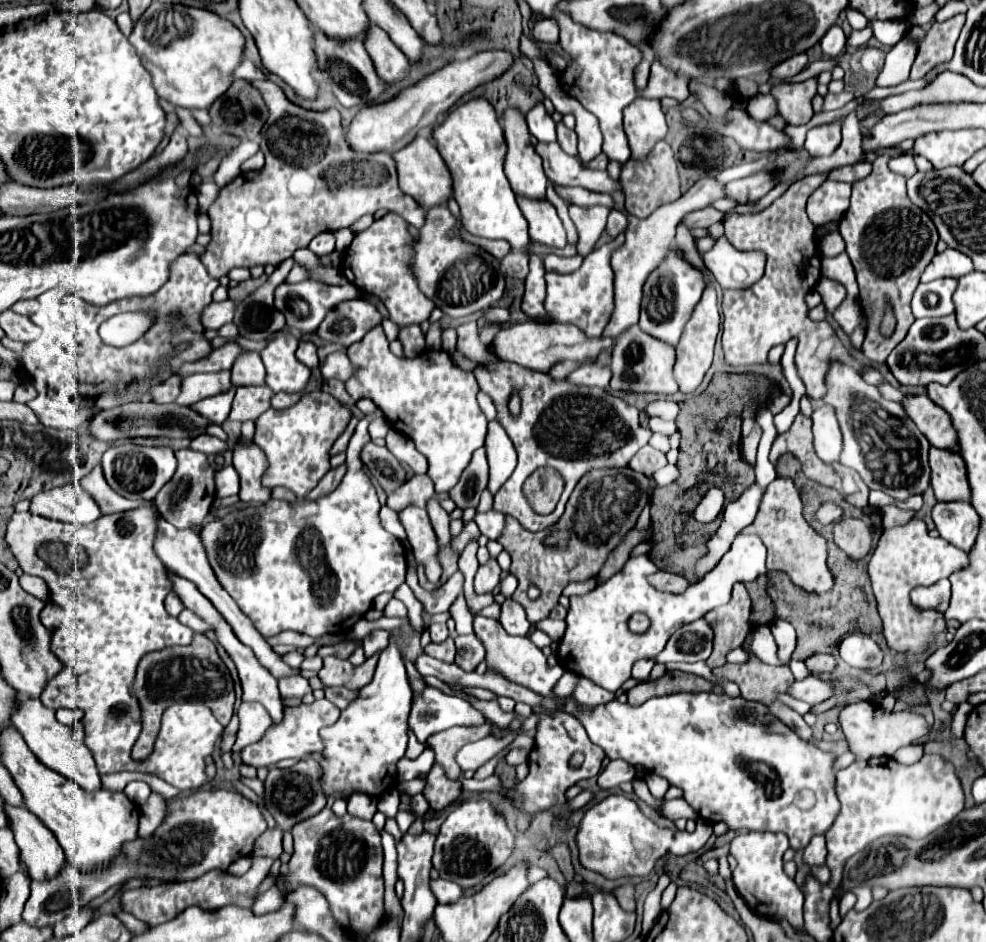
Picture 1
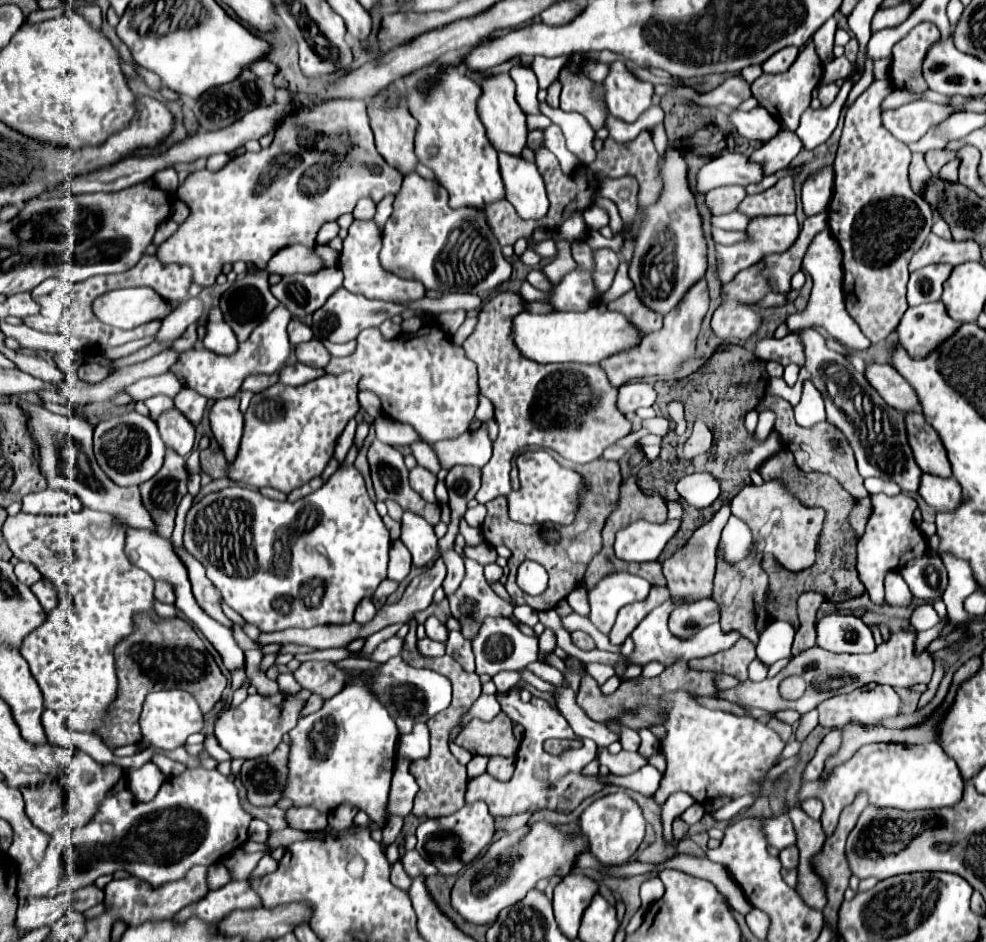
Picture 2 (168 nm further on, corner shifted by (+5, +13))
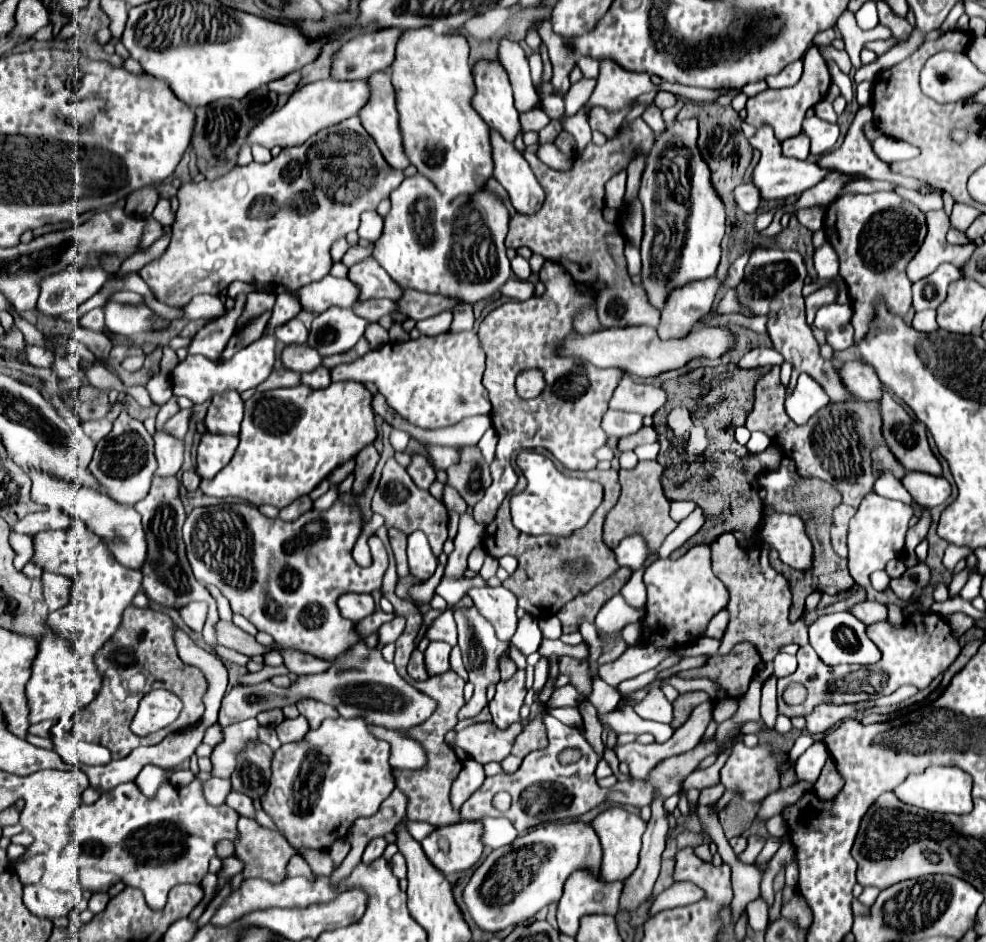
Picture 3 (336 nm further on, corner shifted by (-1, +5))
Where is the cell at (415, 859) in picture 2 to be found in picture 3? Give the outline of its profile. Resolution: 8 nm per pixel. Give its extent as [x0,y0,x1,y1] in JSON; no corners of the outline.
[389,852,407,880]

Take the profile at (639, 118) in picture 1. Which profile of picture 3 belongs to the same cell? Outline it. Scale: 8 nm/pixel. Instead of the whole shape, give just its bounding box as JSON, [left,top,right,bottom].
[587,62,653,112]

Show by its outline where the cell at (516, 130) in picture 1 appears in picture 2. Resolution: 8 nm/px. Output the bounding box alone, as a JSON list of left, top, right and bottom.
[479,74,527,156]

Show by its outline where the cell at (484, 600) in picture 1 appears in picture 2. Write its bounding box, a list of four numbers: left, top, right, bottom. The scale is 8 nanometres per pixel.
[447,552,513,642]

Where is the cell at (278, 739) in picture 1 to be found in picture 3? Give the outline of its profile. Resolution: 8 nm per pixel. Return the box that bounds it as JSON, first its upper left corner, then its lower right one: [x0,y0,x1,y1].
[211,718,261,778]

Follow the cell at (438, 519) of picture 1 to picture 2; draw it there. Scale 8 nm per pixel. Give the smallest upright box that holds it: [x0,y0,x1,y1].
[409,466,437,502]

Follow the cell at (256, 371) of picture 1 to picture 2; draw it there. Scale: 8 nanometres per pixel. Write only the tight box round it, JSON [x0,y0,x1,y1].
[201,308,237,354]

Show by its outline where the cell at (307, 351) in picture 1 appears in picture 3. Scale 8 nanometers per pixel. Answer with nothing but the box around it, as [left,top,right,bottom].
[279,320,307,344]

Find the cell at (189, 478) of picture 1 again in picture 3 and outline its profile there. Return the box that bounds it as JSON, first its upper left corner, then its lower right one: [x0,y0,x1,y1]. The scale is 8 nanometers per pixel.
[135,476,213,610]

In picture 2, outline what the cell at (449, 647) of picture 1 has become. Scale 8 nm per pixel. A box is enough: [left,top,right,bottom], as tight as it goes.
[417,638,445,658]

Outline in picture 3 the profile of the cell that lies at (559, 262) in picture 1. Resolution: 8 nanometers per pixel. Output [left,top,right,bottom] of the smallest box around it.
[511,256,531,280]

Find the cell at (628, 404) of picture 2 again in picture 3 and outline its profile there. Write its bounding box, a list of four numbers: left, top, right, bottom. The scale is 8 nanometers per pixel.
[603,410,643,436]

